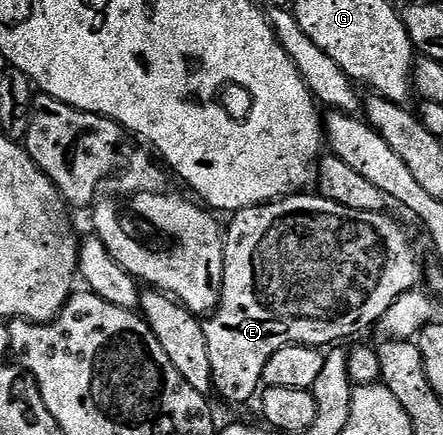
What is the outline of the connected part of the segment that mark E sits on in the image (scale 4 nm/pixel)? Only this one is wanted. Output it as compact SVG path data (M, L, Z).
M300 191L295 195L281 197L271 203L255 205L253 209L241 209L231 218L232 221L223 230L224 234L224 265L222 276L218 281L218 304L214 312L203 322L204 338L208 348L210 371L212 372L212 389L220 397L225 397L232 405L240 405L257 396L258 388L264 376L264 364L284 345L312 346L312 321L320 323L334 323L342 319L358 319L356 313L368 305L370 297L380 287L380 281L386 273L388 257L388 243L380 229L364 219L356 217L356 210L348 210L337 202L328 201L321 195L311 197L308 191Z

